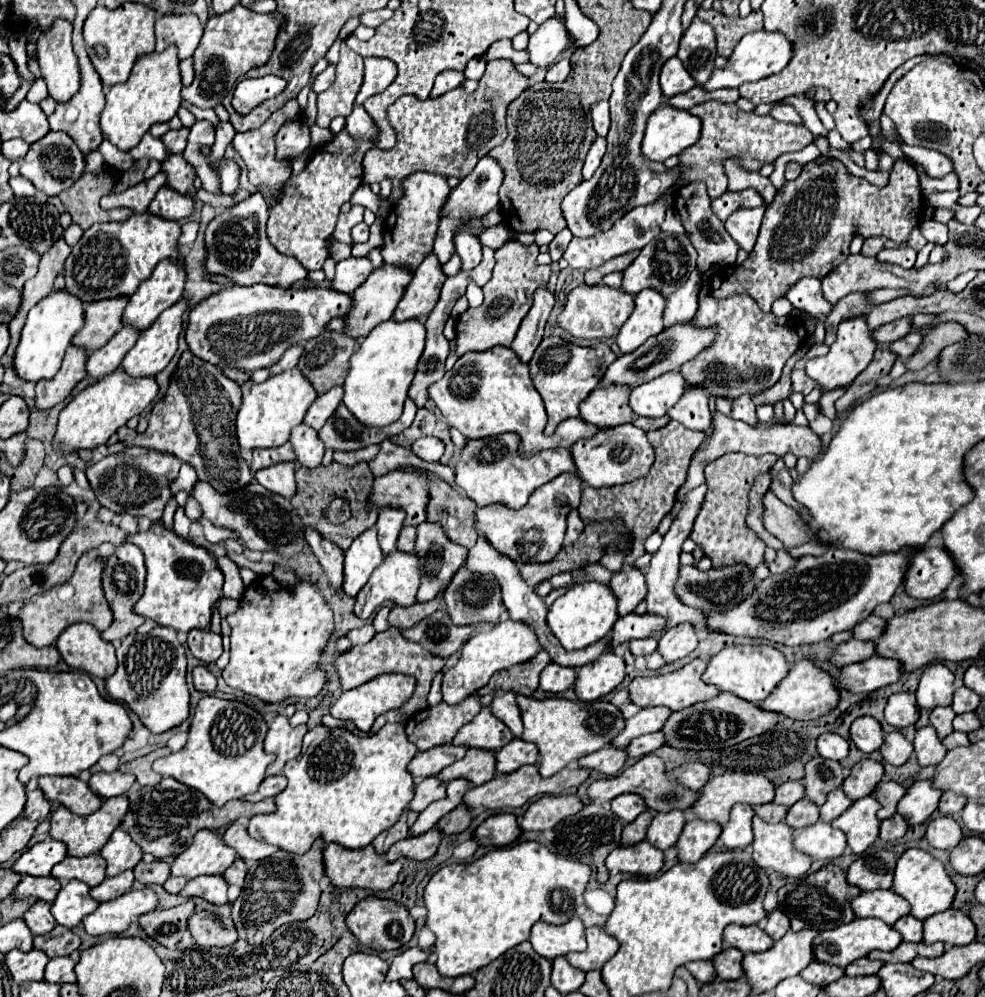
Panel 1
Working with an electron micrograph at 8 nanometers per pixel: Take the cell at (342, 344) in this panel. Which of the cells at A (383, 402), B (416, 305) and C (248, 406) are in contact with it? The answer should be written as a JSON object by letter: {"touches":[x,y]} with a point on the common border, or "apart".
{"A":{"touches":[348,365]},"B":"apart","C":{"touches":[307,380]}}

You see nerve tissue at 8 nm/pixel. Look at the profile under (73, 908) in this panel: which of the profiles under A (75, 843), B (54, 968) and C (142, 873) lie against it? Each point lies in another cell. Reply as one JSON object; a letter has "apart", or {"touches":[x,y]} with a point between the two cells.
{"A":"apart","B":"apart","C":"apart"}

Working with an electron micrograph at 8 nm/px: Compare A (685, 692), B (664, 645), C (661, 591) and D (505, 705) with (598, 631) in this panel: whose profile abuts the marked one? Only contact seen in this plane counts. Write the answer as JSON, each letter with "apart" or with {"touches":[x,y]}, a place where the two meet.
{"A":"apart","B":"apart","C":"apart","D":"apart"}

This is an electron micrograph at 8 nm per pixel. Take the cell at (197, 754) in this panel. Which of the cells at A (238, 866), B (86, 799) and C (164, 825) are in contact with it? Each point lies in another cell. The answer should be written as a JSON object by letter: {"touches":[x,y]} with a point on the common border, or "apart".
{"A":"apart","B":"apart","C":{"touches":[201,792]}}

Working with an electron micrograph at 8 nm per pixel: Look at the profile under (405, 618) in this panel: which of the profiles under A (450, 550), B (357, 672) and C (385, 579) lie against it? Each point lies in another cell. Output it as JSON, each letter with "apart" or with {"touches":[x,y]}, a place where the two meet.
{"A":{"touches":[429,600]},"B":{"touches":[396,628]},"C":{"touches":[402,606]}}

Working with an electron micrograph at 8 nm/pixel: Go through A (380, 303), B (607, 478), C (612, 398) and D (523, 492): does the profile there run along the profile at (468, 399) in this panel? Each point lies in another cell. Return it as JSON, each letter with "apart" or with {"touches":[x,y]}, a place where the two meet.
{"A":"apart","B":{"touches":[583,438]},"C":{"touches":[589,423]},"D":{"touches":[519,443]}}

